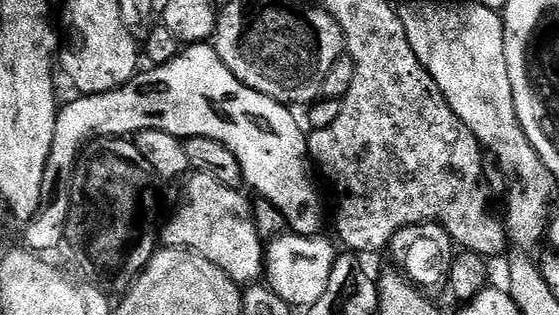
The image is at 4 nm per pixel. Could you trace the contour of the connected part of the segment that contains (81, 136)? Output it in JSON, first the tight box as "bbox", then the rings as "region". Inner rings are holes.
{"bbox":[23,43,323,253],"region":[[[197,43],[197,44],[188,46],[186,49],[180,50],[179,55],[173,61],[169,61],[168,63],[161,63],[161,64],[152,66],[150,69],[147,69],[147,70],[151,70],[151,71],[145,72],[146,70],[144,70],[142,73],[136,74],[135,78],[130,79],[130,81],[128,81],[128,83],[125,86],[118,87],[118,89],[116,91],[106,91],[105,93],[97,93],[96,95],[79,95],[78,97],[75,97],[75,100],[73,100],[72,103],[67,103],[67,104],[64,105],[64,107],[63,107],[63,104],[62,104],[62,106],[60,106],[58,108],[58,111],[57,111],[57,114],[56,114],[56,117],[55,117],[55,128],[53,129],[53,149],[49,149],[49,161],[45,165],[45,177],[41,181],[41,205],[37,209],[37,213],[35,214],[35,218],[30,220],[30,222],[28,222],[26,224],[27,232],[25,232],[24,235],[23,235],[24,241],[27,242],[27,243],[24,243],[26,250],[28,250],[32,253],[47,253],[47,252],[43,252],[43,251],[55,251],[55,250],[58,249],[59,246],[61,246],[61,245],[64,246],[64,243],[65,243],[65,240],[66,240],[66,237],[67,237],[67,222],[69,221],[69,205],[71,204],[71,177],[75,173],[76,163],[79,162],[80,151],[82,151],[83,148],[86,147],[88,143],[90,143],[90,142],[92,142],[96,139],[106,139],[108,137],[134,137],[139,132],[145,131],[145,130],[163,130],[167,134],[175,135],[176,138],[178,138],[182,141],[186,141],[188,139],[196,139],[197,137],[205,137],[206,139],[212,139],[213,141],[217,141],[221,145],[225,145],[225,149],[229,149],[229,153],[233,153],[233,157],[237,157],[237,161],[241,165],[241,173],[243,174],[244,184],[246,184],[246,186],[248,188],[251,186],[252,189],[256,191],[254,194],[256,196],[258,196],[258,198],[267,199],[268,201],[270,201],[274,205],[274,207],[277,210],[279,210],[279,214],[281,216],[282,222],[284,224],[286,224],[286,226],[287,226],[287,223],[288,223],[288,225],[291,226],[291,227],[288,227],[288,228],[290,228],[290,230],[292,232],[294,232],[294,234],[296,234],[296,235],[310,235],[312,237],[315,237],[315,236],[318,236],[320,234],[320,232],[322,232],[322,231],[319,231],[319,230],[321,230],[322,227],[323,227],[323,203],[322,203],[321,200],[319,200],[318,189],[315,188],[316,176],[313,174],[313,167],[312,167],[312,164],[309,162],[309,156],[307,154],[307,135],[305,134],[304,128],[301,126],[301,123],[300,123],[301,128],[299,128],[299,123],[298,123],[297,120],[295,120],[294,113],[291,112],[291,111],[294,111],[294,110],[292,110],[292,108],[290,106],[288,106],[288,104],[278,103],[277,100],[275,100],[273,97],[269,97],[265,93],[257,93],[253,89],[249,89],[249,85],[245,85],[243,82],[241,82],[240,79],[238,79],[237,77],[233,77],[233,73],[221,61],[221,57],[218,55],[218,53],[216,53],[214,46],[208,45],[207,43]]]}

